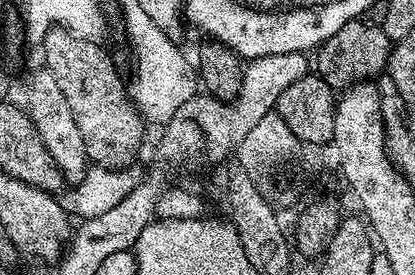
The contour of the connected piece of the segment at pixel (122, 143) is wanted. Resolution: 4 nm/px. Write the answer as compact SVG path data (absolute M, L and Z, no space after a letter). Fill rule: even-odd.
M52 27L46 32L40 45L41 63L52 74L52 78L56 78L60 91L64 94L64 102L68 102L68 110L72 110L72 118L76 118L76 127L80 129L80 135L84 138L87 157L98 166L126 166L134 155L139 155L143 141L148 136L148 124L142 113L136 109L129 93L124 92L113 62L96 44L98 43L93 39L77 36L66 28Z

